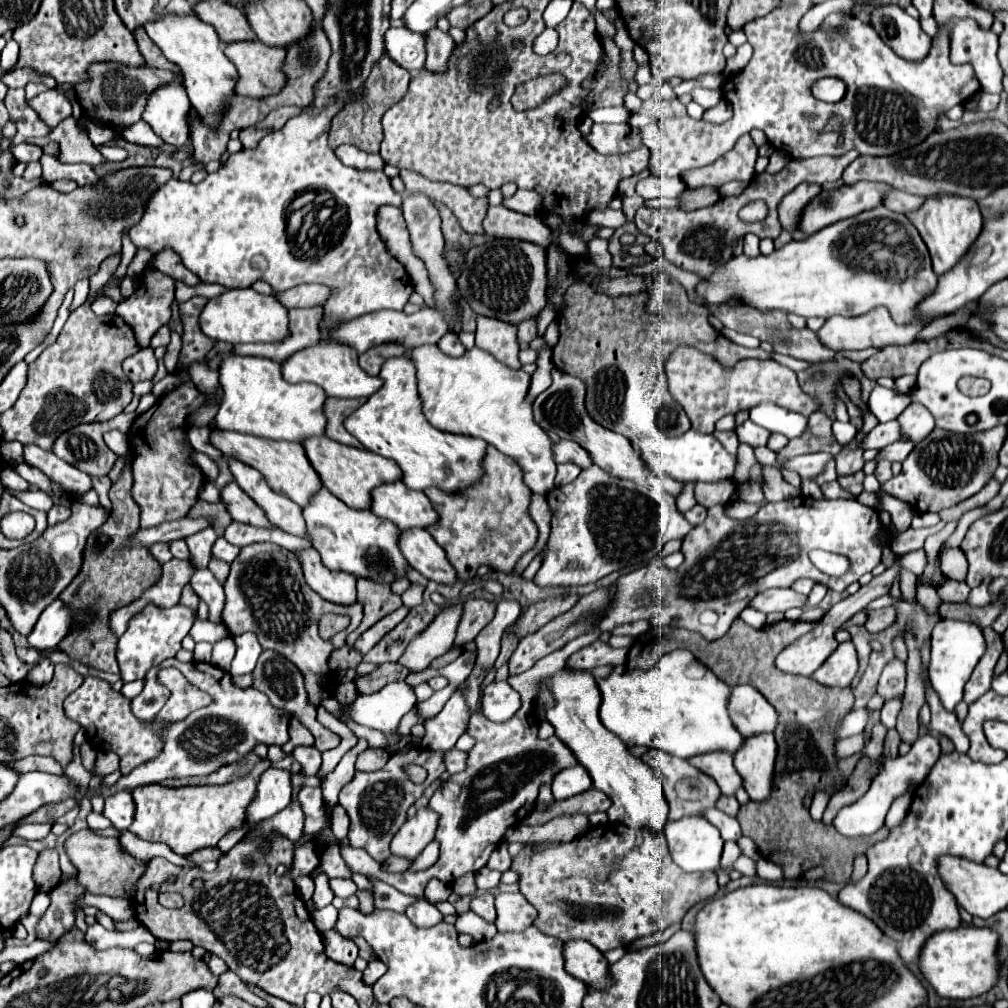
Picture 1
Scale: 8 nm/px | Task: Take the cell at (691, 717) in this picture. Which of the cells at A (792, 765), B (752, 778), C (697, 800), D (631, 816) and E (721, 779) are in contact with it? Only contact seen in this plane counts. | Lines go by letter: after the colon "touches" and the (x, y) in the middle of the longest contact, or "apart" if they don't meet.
A: touches (660, 657)
B: touches (740, 745)
C: touches (669, 753)
D: touches (601, 720)
E: touches (711, 752)

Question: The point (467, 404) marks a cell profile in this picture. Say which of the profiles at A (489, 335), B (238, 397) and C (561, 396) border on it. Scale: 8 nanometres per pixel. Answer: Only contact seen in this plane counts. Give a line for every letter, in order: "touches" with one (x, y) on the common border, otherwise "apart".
A: touches (497, 358)
B: apart
C: touches (535, 421)

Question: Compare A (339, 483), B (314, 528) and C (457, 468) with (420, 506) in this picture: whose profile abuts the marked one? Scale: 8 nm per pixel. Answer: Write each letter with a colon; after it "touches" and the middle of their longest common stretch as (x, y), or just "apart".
A: touches (377, 486)
B: touches (385, 518)
C: touches (410, 488)

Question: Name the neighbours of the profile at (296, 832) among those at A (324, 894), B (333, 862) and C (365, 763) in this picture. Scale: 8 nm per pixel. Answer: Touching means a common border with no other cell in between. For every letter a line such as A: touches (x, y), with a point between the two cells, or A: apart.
A: apart
B: apart
C: apart

